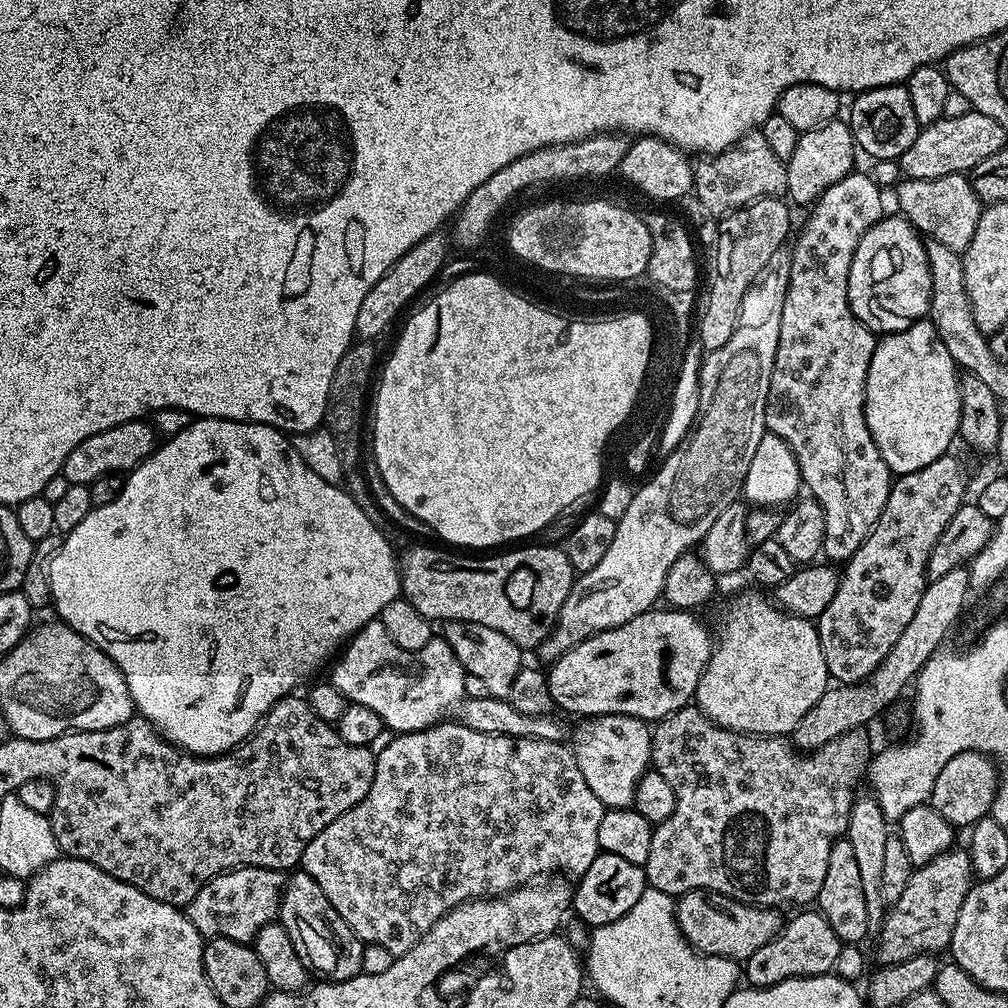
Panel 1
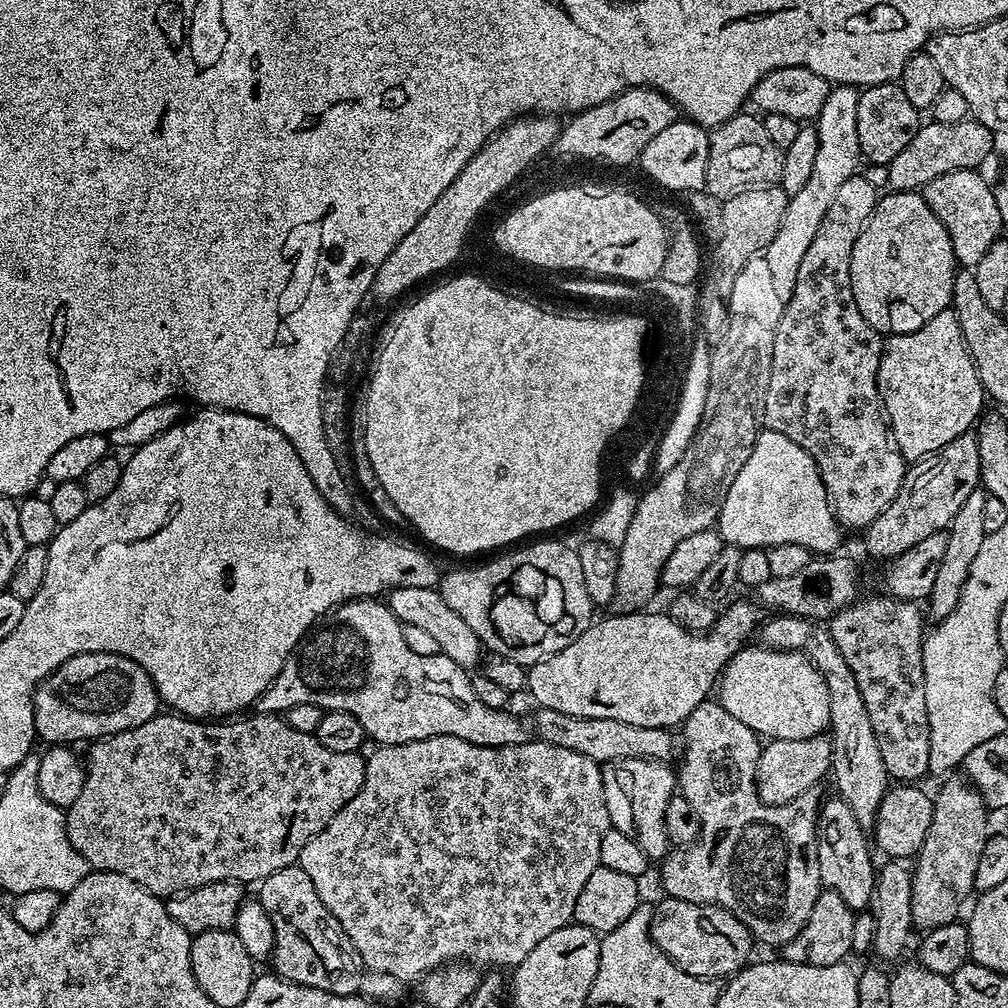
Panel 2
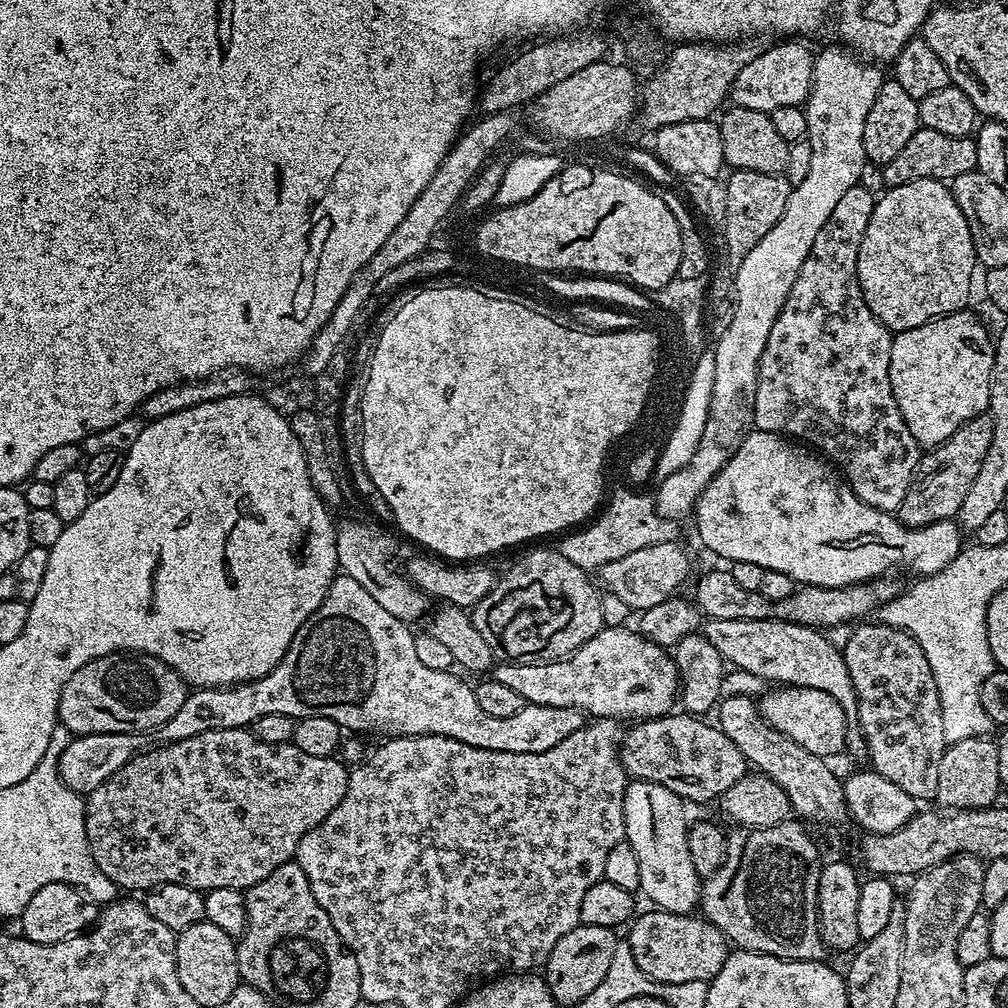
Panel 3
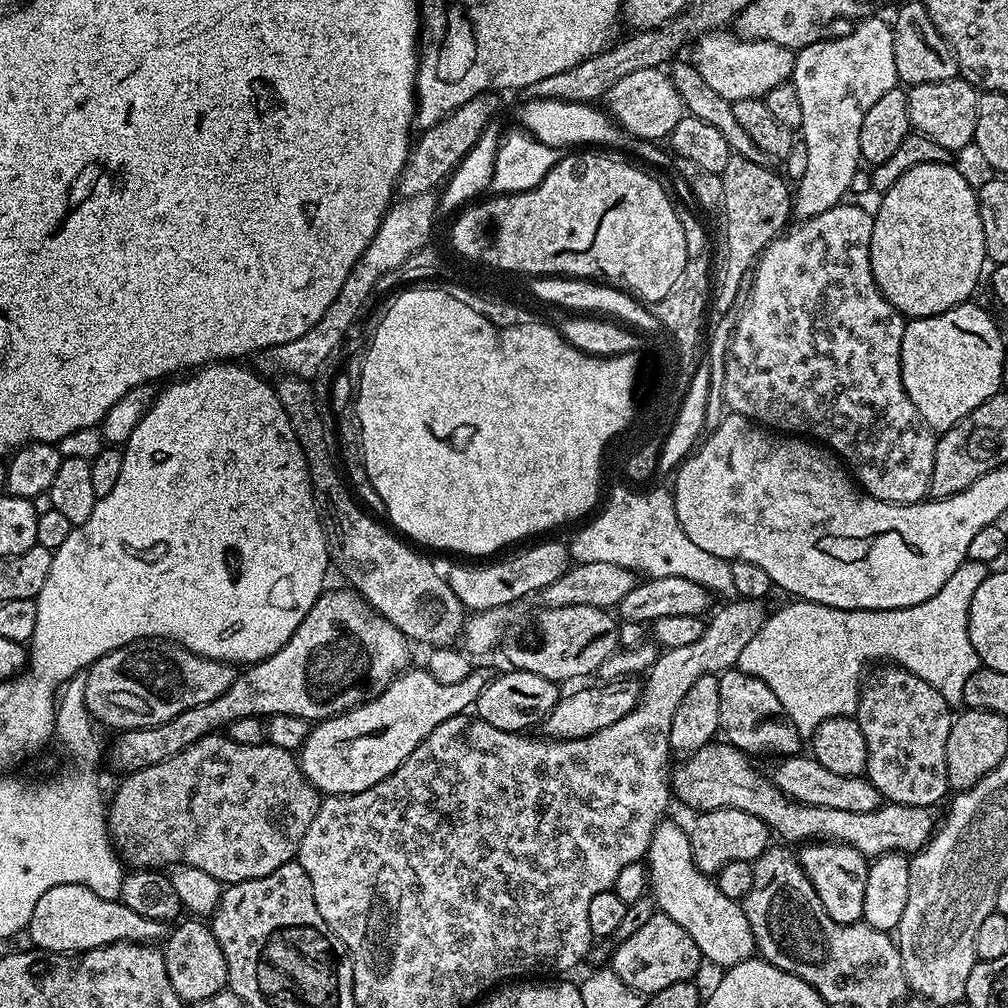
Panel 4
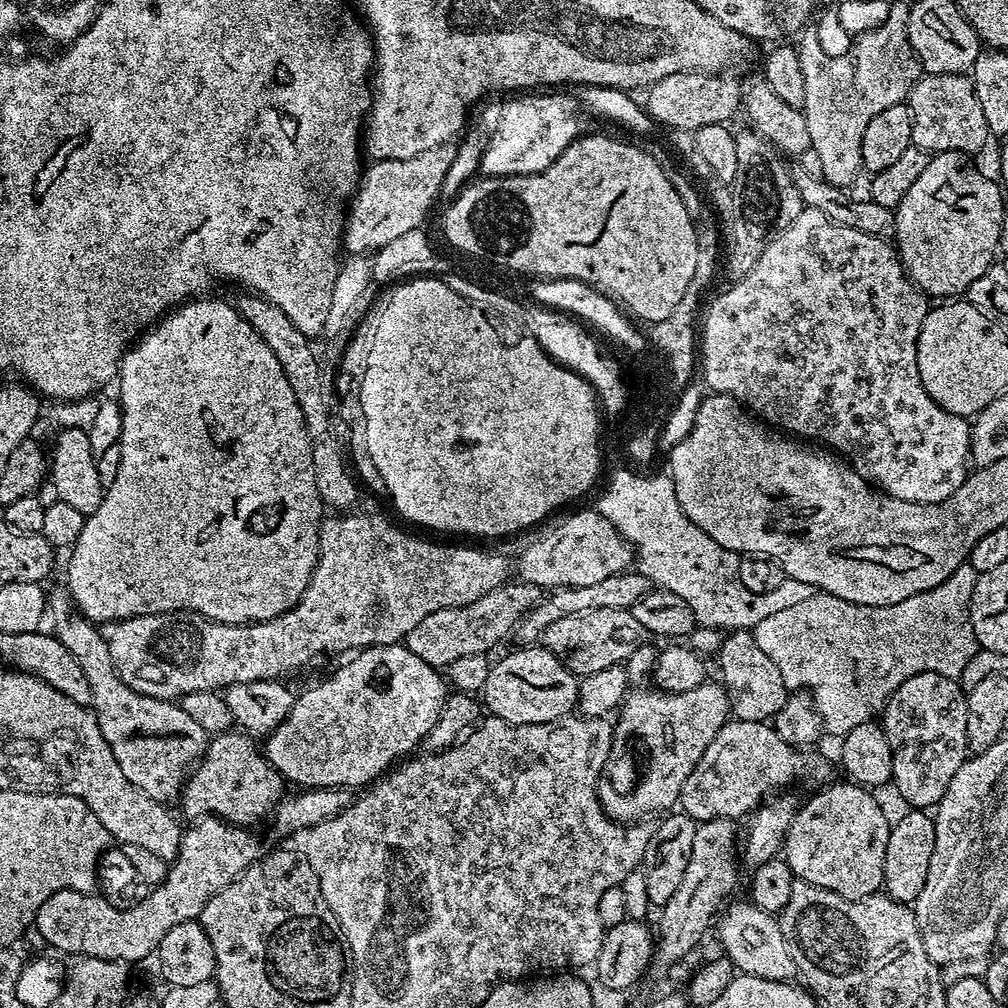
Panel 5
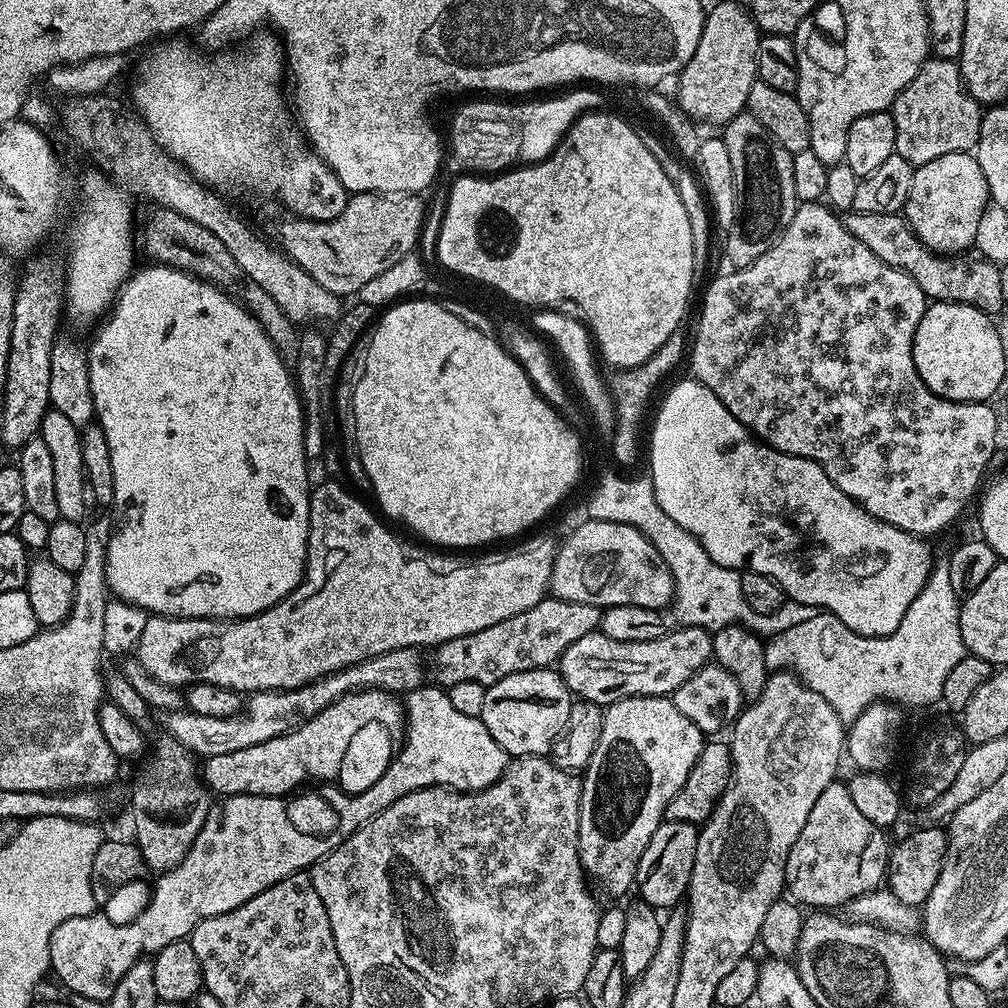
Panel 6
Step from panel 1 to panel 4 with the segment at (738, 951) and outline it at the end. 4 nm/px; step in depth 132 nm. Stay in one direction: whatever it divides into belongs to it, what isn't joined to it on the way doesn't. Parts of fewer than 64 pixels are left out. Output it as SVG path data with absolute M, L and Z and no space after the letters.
M657 914L646 922L635 934L630 934L630 938L619 941L611 949L610 967L614 974L626 982L635 992L641 994L651 994L666 990L674 982L692 980L695 972L702 965L702 957L698 946L694 946L694 938L674 922L674 918L663 914Z

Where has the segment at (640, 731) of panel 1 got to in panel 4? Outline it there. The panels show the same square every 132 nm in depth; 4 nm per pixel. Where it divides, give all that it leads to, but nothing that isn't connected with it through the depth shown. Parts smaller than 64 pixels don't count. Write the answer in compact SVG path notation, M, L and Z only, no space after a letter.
M671 818L660 821L660 825L656 827L650 838L646 857L650 895L656 901L657 909L663 915L674 918L674 922L678 922L678 926L682 926L682 930L686 930L686 934L690 934L690 938L694 938L694 946L698 946L701 957L707 963L709 960L710 963L717 964L720 970L727 970L738 962L753 959L756 952L754 934L750 930L750 922L746 922L743 907L737 901L726 898L726 894L722 894L715 879L698 870L688 838L689 833L685 829L683 832Z

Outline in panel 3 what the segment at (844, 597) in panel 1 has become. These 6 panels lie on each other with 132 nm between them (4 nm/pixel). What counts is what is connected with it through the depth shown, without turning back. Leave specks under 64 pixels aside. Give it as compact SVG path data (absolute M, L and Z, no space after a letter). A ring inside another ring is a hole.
M991 415L970 418L946 442L936 448L925 451L920 458L918 474L910 482L910 490L906 490L906 498L902 498L902 506L894 513L897 520L907 528L930 526L934 522L951 520L958 514L958 506L966 498L974 478L982 466L982 458L986 458L986 450L994 438L994 422ZM872 622L857 623L851 629L853 632L849 634L848 641L842 644L846 670L850 670L850 682L854 682L854 690L858 698L858 714L855 719L859 723L860 731L863 732L864 741L868 747L866 760L872 763L869 764L871 771L882 774L882 778L887 778L889 782L894 782L894 786L899 786L901 790L906 790L906 794L913 796L917 802L924 802L924 800L935 801L936 791L938 790L938 765L942 763L942 754L948 744L948 739L944 733L944 715L938 698L938 686L934 682L934 674L930 670L930 662L926 662L926 654L922 650L922 646L909 632L905 632L902 628L891 628L888 624L879 622L868 623Z

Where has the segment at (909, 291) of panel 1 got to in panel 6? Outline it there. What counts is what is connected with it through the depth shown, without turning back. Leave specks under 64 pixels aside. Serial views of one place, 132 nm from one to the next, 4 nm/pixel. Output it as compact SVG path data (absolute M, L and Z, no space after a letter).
M972 152L942 154L934 162L919 165L914 171L914 182L910 182L910 194L904 203L902 213L912 232L921 240L929 251L935 254L964 254L975 245L976 237L981 235L980 223L984 220L984 211L990 208L986 178L982 166L978 166Z

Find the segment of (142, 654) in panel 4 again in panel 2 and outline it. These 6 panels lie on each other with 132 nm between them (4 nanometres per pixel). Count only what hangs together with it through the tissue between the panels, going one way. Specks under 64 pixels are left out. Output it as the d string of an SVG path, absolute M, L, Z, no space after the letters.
M83 652L74 658L70 658L66 662L62 662L60 668L56 668L48 677L36 687L34 693L36 701L36 734L43 743L48 746L72 746L75 740L88 740L87 742L95 742L106 736L113 736L122 730L130 730L134 726L142 726L142 722L150 722L150 718L158 715L162 708L160 695L156 693L156 687L152 681L152 676L146 674L146 670L142 670L138 666L138 662L134 662L125 656L119 656L113 652Z

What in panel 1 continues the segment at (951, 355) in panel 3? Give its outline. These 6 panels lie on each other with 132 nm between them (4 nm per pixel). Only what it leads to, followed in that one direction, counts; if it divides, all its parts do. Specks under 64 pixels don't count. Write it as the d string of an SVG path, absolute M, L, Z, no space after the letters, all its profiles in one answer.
M931 319L918 320L901 332L881 335L870 358L870 370L864 383L864 413L866 426L882 454L882 462L896 476L914 474L922 466L930 466L945 455L960 431L960 378L950 350L942 346L942 338L934 330Z

